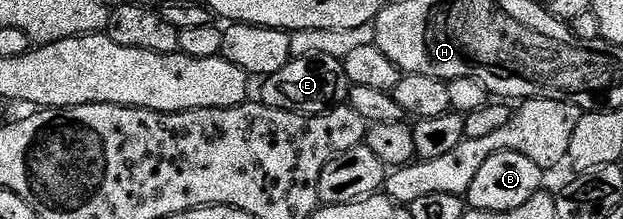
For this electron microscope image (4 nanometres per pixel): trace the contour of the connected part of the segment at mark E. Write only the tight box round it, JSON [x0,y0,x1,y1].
[259,55,349,115]

